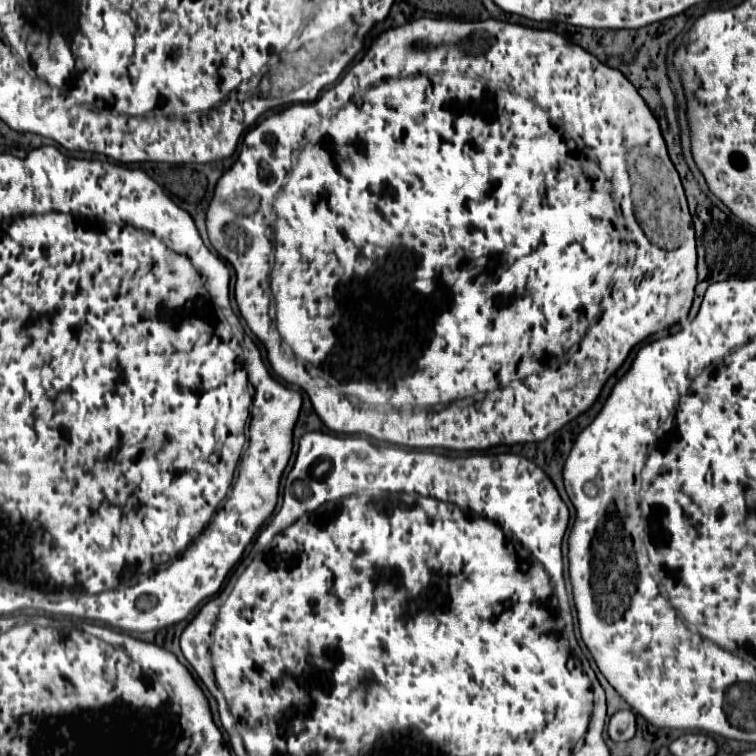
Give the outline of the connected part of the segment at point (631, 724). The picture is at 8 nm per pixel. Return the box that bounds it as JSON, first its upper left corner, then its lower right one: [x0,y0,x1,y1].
[609,711,635,741]

